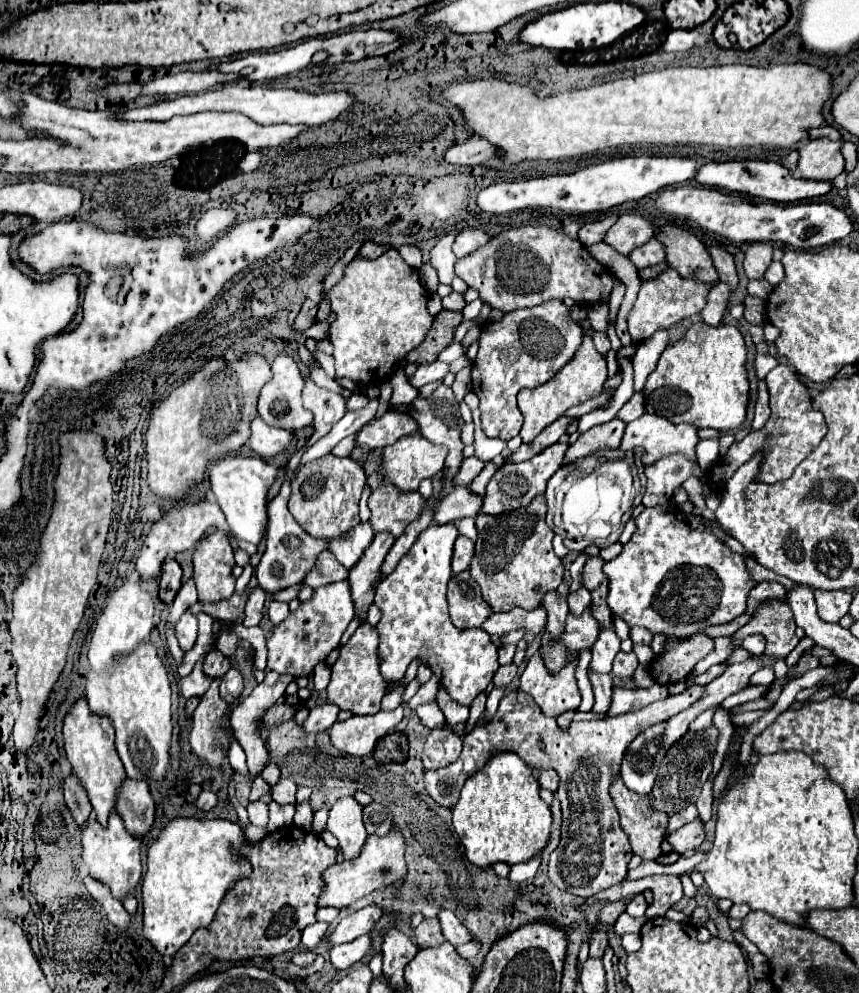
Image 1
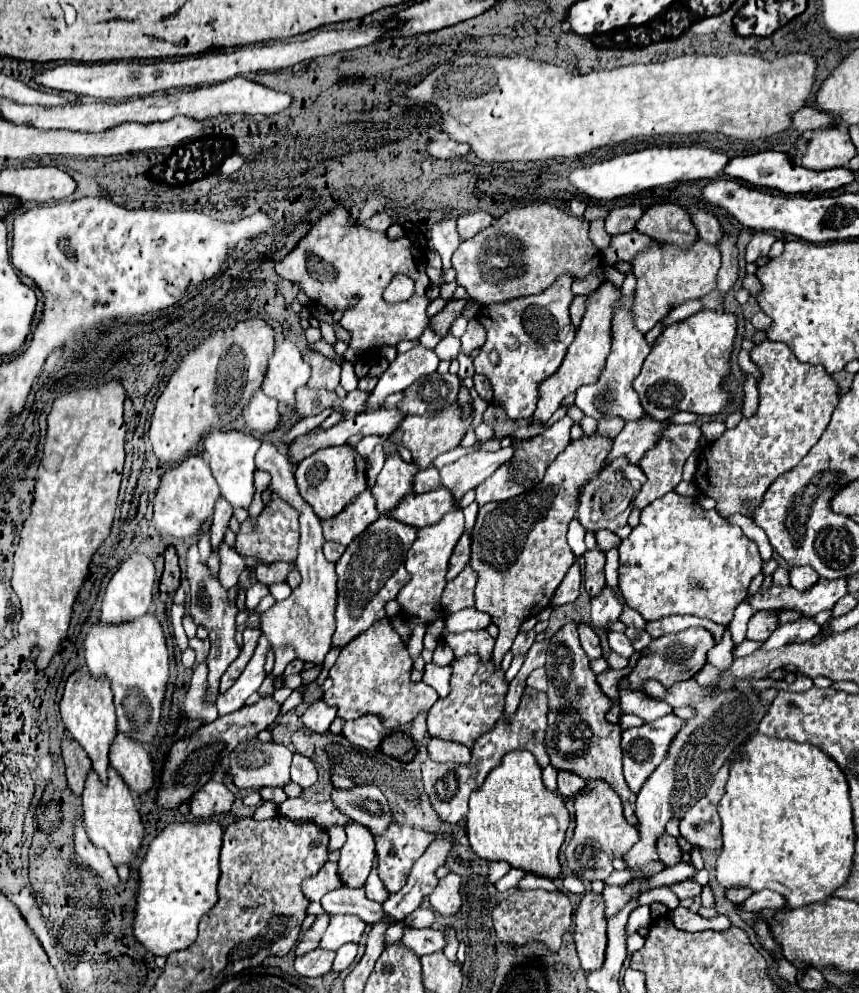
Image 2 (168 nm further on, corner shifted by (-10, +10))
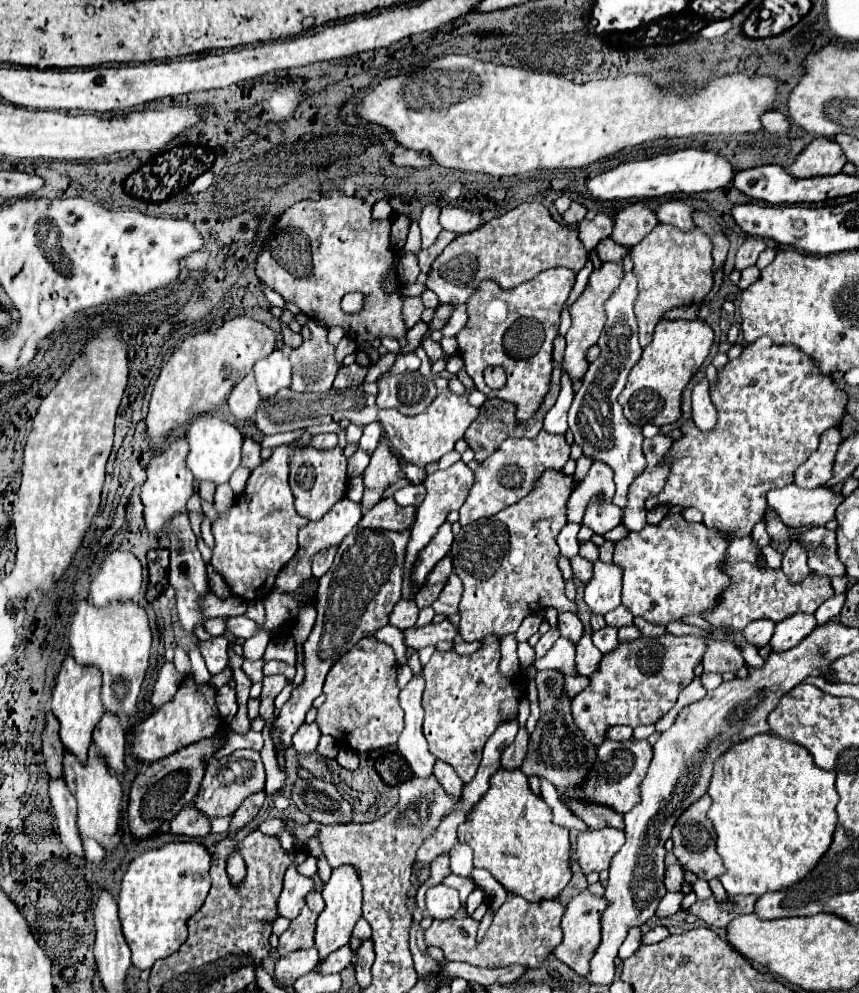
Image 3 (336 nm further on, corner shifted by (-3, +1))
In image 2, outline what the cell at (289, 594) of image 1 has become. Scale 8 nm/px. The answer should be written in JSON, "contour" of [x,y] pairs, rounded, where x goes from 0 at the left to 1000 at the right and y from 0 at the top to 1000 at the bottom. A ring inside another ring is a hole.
{"contour":[[[298,586],[298,588],[286,596],[286,610],[289,610],[289,614],[296,614],[296,612],[303,608],[303,604],[305,604],[307,600],[312,600],[312,596],[314,596],[314,592],[312,592],[310,588]]]}

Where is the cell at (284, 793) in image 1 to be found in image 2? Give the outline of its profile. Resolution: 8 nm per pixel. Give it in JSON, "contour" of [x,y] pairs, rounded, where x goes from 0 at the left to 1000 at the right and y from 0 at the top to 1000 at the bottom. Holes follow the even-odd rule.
{"contour":[[[296,743],[272,753],[265,775],[275,792],[300,796],[307,792],[331,794],[338,788],[338,771],[340,757],[333,751]]]}

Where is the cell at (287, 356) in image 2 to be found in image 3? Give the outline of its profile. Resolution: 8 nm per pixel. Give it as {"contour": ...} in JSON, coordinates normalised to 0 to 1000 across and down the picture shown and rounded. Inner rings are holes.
{"contour":[[[320,351],[315,358],[302,362],[295,370],[304,400],[318,400],[325,392],[339,388],[339,366],[332,353]]]}

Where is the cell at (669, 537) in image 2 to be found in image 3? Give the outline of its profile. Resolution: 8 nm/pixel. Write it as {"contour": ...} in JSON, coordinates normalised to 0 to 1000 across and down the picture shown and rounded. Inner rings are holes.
{"contour":[[[790,517],[781,519],[781,521],[774,521],[767,529],[751,529],[751,533],[746,533],[746,535],[732,535],[732,539],[728,543],[716,547],[716,559],[714,559],[714,567],[718,567],[725,573],[725,609],[737,617],[737,621],[749,621],[758,627],[769,627],[769,629],[776,629],[779,625],[790,625],[795,619],[814,619],[816,615],[830,613],[837,599],[849,589],[849,581],[837,573],[837,569],[842,567],[844,555],[846,555],[846,547],[849,545],[842,543],[832,533],[823,533],[818,527],[800,527],[795,521],[790,521]]]}

